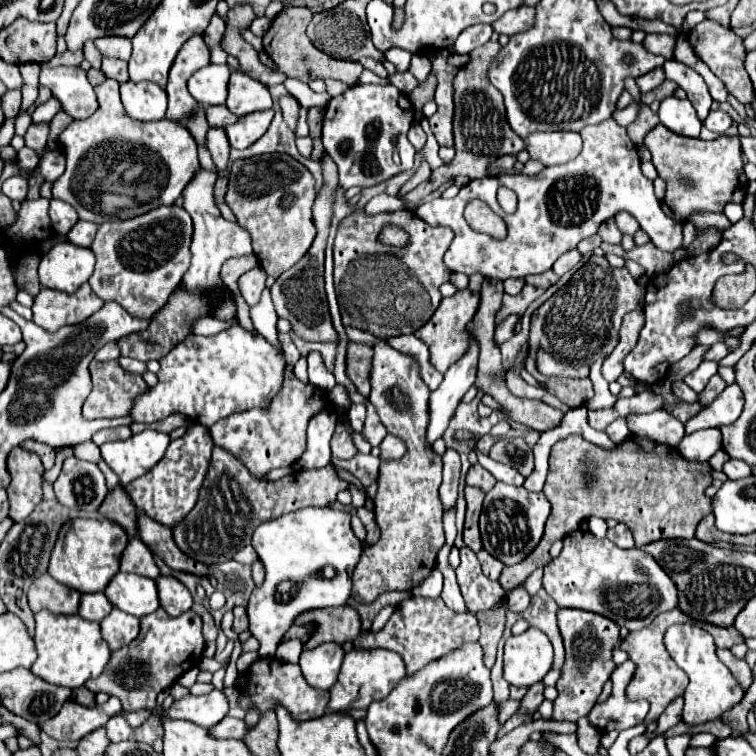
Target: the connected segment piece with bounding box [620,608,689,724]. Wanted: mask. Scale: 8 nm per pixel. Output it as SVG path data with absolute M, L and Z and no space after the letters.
M678 608L668 610L660 616L656 616L650 626L646 626L642 630L636 630L636 632L630 632L620 644L620 648L626 650L630 654L630 660L638 666L636 674L634 674L634 680L628 684L628 690L626 690L628 698L632 698L632 700L642 698L642 700L650 702L650 712L646 716L646 724L650 720L656 720L664 712L664 708L685 691L689 683L687 674L672 660L672 656L668 654L668 650L664 646L664 634L666 634L668 626L684 622L684 620L688 620L688 618Z

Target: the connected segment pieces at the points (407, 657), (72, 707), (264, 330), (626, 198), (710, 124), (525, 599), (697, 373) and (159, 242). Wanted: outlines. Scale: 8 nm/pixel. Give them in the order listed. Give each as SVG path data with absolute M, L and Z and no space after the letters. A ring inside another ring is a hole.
M408 598L404 600L396 612L390 616L386 626L378 632L366 630L354 642L354 648L388 648L398 652L404 662L408 674L416 674L428 662L442 658L444 654L458 650L464 642L476 642L480 636L480 626L474 614L456 614L450 610L442 598L428 600L428 598Z
M110 696L106 704L100 704L96 708L84 708L76 704L74 700L68 700L60 714L50 718L48 722L40 724L52 738L56 740L80 740L86 734L90 734L96 728L102 728L110 716L118 714L122 710L120 700L116 696Z
M268 288L264 290L260 302L250 308L250 318L252 318L256 330L258 330L262 336L266 336L268 340L276 342L276 338L278 338L278 336L276 336L278 314L276 314L276 310L274 310L274 306L272 306L272 294L270 294Z
M608 118L596 126L586 126L580 132L584 148L576 160L562 166L548 166L536 176L504 174L472 180L468 186L450 198L436 198L418 206L416 214L430 226L446 226L454 232L454 240L444 254L444 262L452 272L464 272L468 276L482 274L484 278L508 280L524 278L530 274L542 274L550 270L556 258L572 248L582 238L594 236L598 226L616 216L620 210L630 212L648 234L654 246L662 252L676 252L682 248L682 222L672 220L662 212L660 202L654 196L654 184L640 170L638 148L630 140L624 126L614 118ZM506 186L518 196L518 208L514 214L506 214L498 204L498 188ZM472 200L486 202L508 226L506 240L498 242L486 234L476 234L464 220L464 208Z
M714 110L708 114L708 120L704 120L704 126L712 132L718 132L718 134L724 134L732 124L732 118L730 114L722 112L722 110Z
M518 586L518 588L514 588L510 594L508 594L508 608L512 610L512 612L524 612L526 608L528 608L528 604L530 604L530 596L526 594L526 590L522 588L522 586Z
M702 362L694 372L690 372L686 378L684 378L684 382L694 390L694 392L700 392L706 384L708 384L708 378L710 376L714 376L716 374L716 370L718 370L718 362Z
M158 206L144 216L104 222L92 242L96 270L90 276L92 290L104 300L122 304L138 318L154 316L178 288L190 266L192 218L182 206Z

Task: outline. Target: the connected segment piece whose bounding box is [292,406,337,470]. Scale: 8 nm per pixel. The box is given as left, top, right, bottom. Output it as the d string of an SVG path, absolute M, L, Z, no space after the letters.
M329 406L318 412L308 424L308 444L298 462L292 464L296 470L318 470L331 462L330 441L334 434L337 412Z

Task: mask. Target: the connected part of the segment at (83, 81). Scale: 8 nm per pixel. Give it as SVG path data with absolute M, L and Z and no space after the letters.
M58 66L40 70L40 86L52 90L62 102L62 108L72 114L72 118L88 118L98 108L94 88L90 86L86 72L78 66Z

